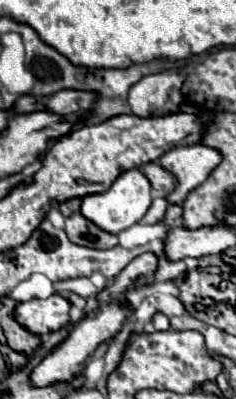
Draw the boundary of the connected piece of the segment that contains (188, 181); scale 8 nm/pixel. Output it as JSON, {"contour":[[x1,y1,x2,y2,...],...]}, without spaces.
{"contour":[[180,145,166,151,158,163,176,179,176,187,166,195,168,203,182,205,184,197,192,189,196,189,200,183,206,181,206,177,214,171,214,167,220,163,220,153,206,145]]}

